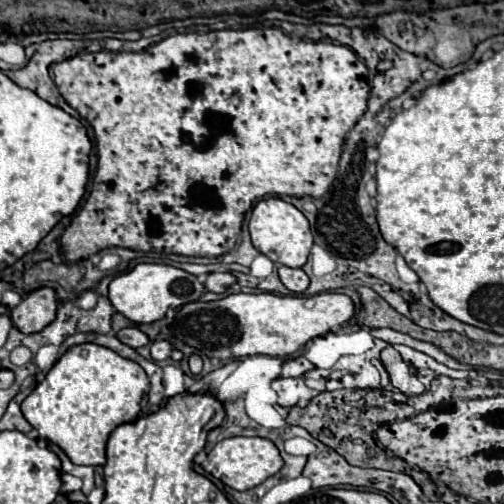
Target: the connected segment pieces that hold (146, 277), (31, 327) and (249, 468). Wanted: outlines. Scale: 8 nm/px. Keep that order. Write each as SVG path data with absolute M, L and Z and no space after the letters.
M139 263L111 281L109 299L113 307L133 323L155 323L163 319L169 309L181 309L187 303L199 301L205 291L201 279L183 269L161 263Z
M53 287L31 291L17 307L11 309L13 325L21 333L39 333L57 317L59 297Z
M231 437L231 439L219 441L209 451L209 467L205 467L205 471L237 491L247 491L247 489L261 485L267 477L275 475L281 467L283 467L283 459L281 459L277 447L269 439Z

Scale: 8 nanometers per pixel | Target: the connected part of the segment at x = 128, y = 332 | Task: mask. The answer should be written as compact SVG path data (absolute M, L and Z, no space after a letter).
M137 327L121 329L121 331L117 333L117 337L119 337L125 345L129 345L129 347L133 347L133 349L139 349L139 347L143 347L143 345L149 343L149 337L147 337L141 329L137 329Z

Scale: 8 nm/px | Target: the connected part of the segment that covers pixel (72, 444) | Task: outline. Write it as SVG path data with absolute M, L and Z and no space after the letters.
M83 343L71 347L61 359L53 365L53 369L45 375L45 379L31 391L31 395L21 403L21 411L25 419L39 431L41 437L59 445L75 465L105 465L105 445L111 431L121 425L135 421L141 411L141 399L149 389L149 379L137 363L117 355L109 347L101 347L97 343Z

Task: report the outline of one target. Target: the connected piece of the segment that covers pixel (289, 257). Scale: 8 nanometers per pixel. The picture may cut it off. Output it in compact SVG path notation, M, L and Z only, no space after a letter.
M279 197L261 199L253 207L251 219L249 219L249 233L257 251L261 251L273 263L285 265L285 267L303 267L313 247L313 235L305 215L297 207L293 207L291 203Z

